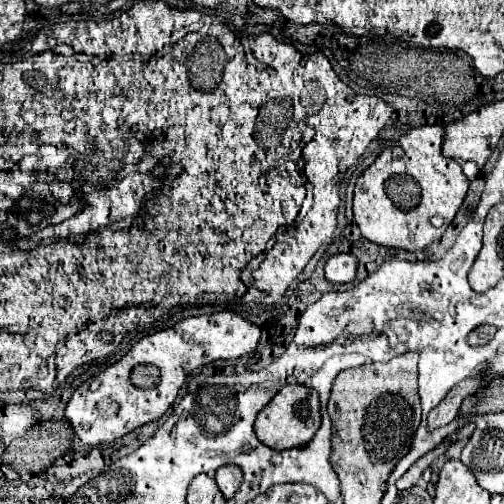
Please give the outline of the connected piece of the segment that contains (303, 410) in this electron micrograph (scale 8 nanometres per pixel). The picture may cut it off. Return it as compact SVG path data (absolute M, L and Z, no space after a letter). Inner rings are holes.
M284 385L272 401L258 413L254 431L258 441L262 441L266 447L272 447L276 451L292 449L292 447L302 447L306 445L314 433L320 427L320 401L318 393L312 389L306 389L304 385Z

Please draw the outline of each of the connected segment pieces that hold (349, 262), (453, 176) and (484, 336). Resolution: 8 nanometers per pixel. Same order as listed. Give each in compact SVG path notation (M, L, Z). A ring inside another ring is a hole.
M350 253L332 255L326 261L326 279L332 283L350 283L356 275L356 257Z
M442 125L412 129L398 139L398 145L404 151L400 159L390 157L390 149L384 149L358 177L354 189L354 221L368 241L404 251L422 251L432 241L438 241L444 229L452 223L466 197L470 181L454 159L442 155L442 137ZM434 215L444 219L440 229L430 223Z
M482 325L480 329L474 329L474 331L468 335L468 343L470 343L470 345L486 345L494 335L496 335L496 327Z

